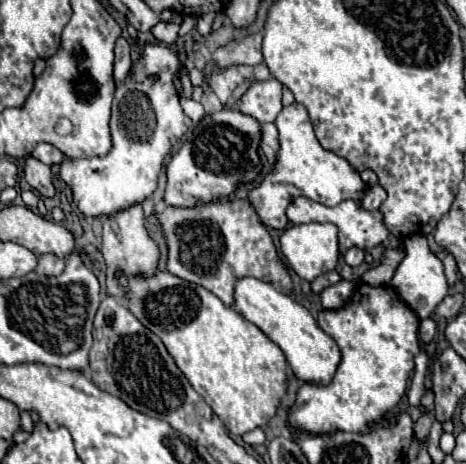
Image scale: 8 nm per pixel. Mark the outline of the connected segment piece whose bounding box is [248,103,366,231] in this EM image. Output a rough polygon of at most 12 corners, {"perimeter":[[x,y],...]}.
{"perimeter":[[300,103],[276,119],[280,149],[248,193],[268,229],[300,195],[330,207],[366,189],[320,147]]}

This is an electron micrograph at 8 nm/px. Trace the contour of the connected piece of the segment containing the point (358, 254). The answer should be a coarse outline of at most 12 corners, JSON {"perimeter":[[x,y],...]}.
{"perimeter":[[350,248],[344,255],[345,262],[357,267],[364,262],[365,252]]}

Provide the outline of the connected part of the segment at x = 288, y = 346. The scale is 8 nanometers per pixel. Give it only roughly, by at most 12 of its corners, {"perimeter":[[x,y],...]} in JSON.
{"perimeter":[[254,277],[236,305],[302,381],[326,385],[342,353],[308,309]]}

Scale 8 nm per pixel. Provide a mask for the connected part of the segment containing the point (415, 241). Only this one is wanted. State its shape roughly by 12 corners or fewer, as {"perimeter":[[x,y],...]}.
{"perimeter":[[424,235],[406,237],[390,285],[430,317],[448,295],[442,261]]}

